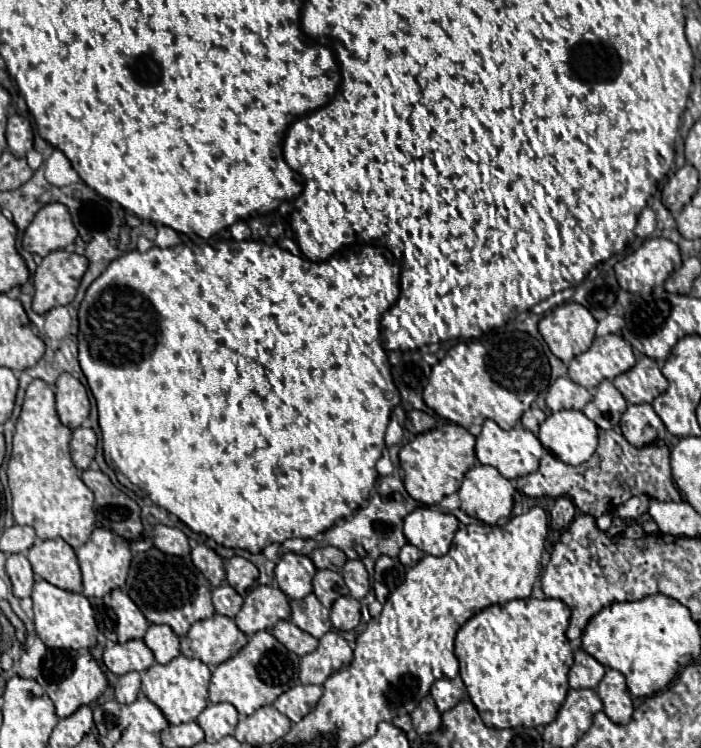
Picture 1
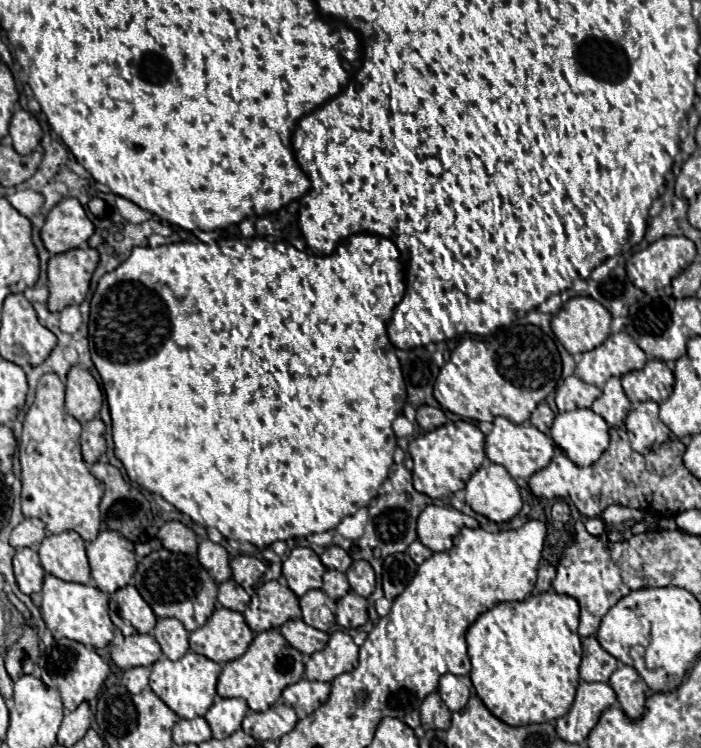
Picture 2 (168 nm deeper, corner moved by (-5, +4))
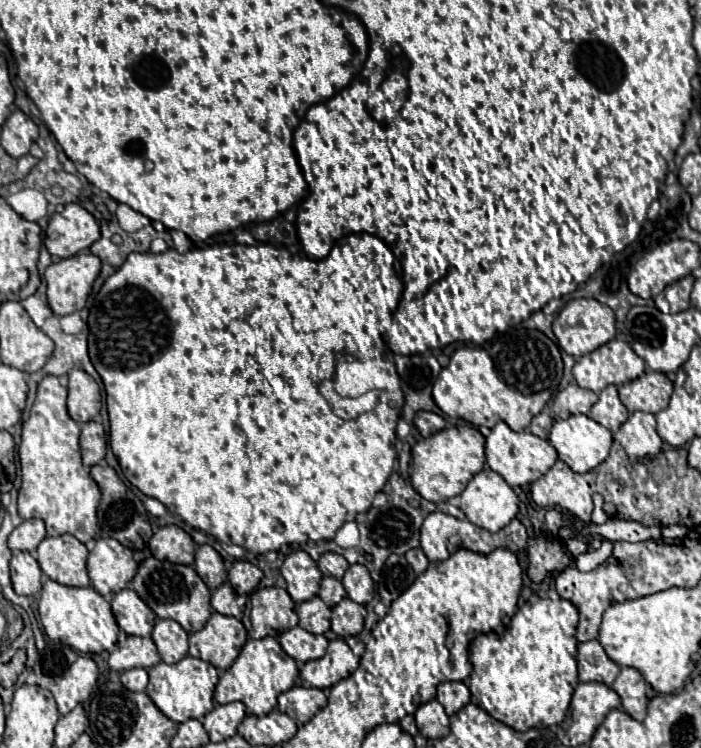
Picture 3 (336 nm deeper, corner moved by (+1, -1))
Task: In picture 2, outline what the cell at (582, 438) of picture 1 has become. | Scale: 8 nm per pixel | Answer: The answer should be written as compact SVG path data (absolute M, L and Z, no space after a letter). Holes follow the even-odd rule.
M592 409L558 413L550 437L576 465L588 467L600 459L610 443L608 423Z

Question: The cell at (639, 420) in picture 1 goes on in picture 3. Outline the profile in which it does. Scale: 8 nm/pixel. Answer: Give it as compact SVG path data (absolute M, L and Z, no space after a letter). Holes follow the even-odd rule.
M632 412L614 438L622 444L632 462L646 456L656 456L662 448L662 440L656 432L656 418L648 412Z

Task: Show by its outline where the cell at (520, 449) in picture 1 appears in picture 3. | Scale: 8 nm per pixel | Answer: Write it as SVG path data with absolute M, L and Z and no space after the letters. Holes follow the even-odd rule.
M498 422L492 430L490 436L486 438L486 462L488 466L498 472L510 486L524 486L534 480L538 480L546 470L558 460L558 452L550 446L548 440L542 440L534 436L528 430L514 432L510 430L504 422Z

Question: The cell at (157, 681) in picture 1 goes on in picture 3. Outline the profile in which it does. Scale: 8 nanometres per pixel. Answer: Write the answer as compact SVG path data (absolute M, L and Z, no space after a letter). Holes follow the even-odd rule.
M186 656L178 664L166 664L160 662L152 668L148 668L150 682L146 686L146 694L152 698L152 702L174 722L186 722L190 718L200 720L204 714L208 714L214 708L214 686L218 680L216 668L200 658Z

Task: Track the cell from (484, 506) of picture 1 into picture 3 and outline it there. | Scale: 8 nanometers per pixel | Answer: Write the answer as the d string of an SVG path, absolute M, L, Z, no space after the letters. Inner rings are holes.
M490 468L478 472L460 494L466 518L490 532L508 526L518 514L518 496L506 480Z

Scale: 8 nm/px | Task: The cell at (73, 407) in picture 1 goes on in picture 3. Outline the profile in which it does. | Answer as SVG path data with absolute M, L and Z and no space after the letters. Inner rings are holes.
M76 368L68 374L68 414L74 422L84 424L100 412L100 388L92 376Z

